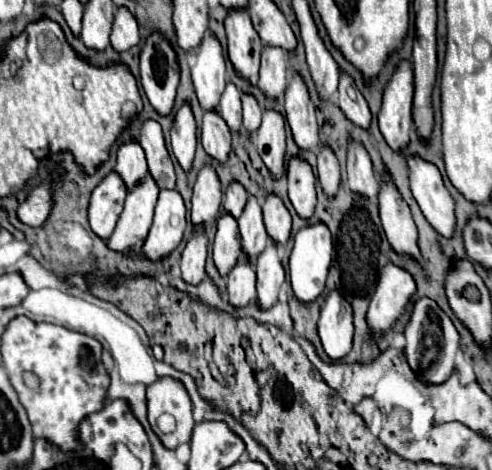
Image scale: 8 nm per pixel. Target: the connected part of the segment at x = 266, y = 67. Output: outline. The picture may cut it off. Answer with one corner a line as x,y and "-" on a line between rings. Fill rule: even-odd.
262,46
262,64
260,64
260,80
258,86
270,98
282,98
288,86
286,72
286,50
278,46

